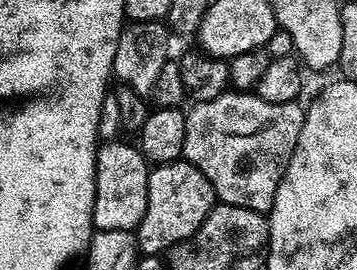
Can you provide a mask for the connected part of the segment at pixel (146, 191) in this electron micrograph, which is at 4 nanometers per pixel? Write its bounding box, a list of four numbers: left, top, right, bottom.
[93,139,150,231]

